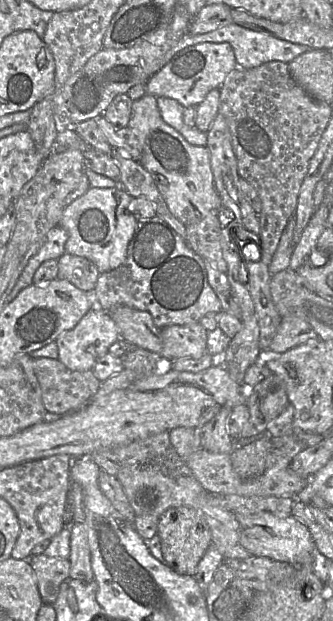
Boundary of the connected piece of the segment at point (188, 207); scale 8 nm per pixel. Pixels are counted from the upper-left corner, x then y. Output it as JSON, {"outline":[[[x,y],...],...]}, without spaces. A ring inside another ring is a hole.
{"outline":[[[146,93],[143,97],[133,101],[128,127],[137,136],[142,145],[140,163],[153,176],[171,213],[184,225],[199,222],[210,212],[217,212],[222,208],[221,197],[214,185],[208,148],[188,143],[179,132],[166,124],[160,114],[157,97]]]}

